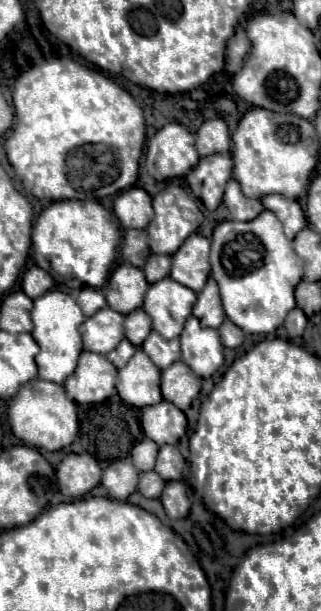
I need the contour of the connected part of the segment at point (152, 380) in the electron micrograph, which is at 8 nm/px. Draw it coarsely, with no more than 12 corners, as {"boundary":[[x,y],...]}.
{"boundary":[[139,348],[117,392],[135,408],[159,404],[161,370]]}

